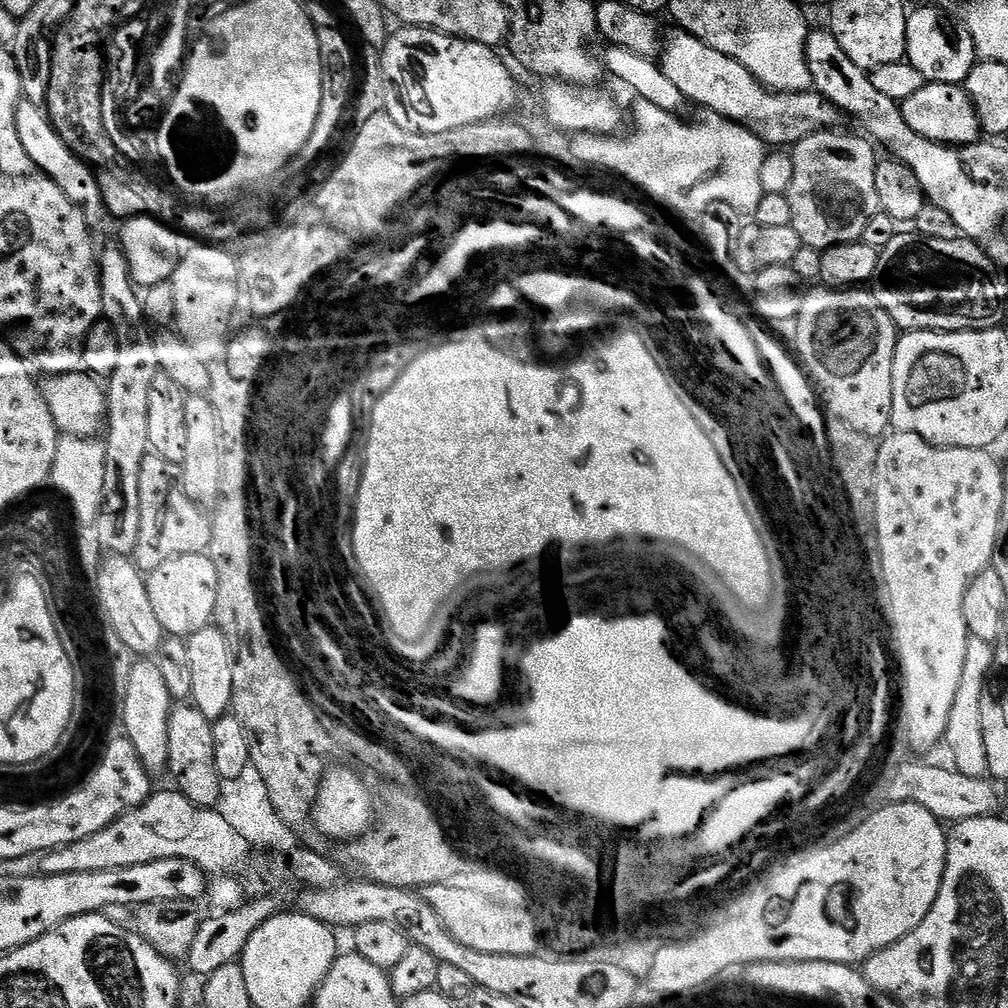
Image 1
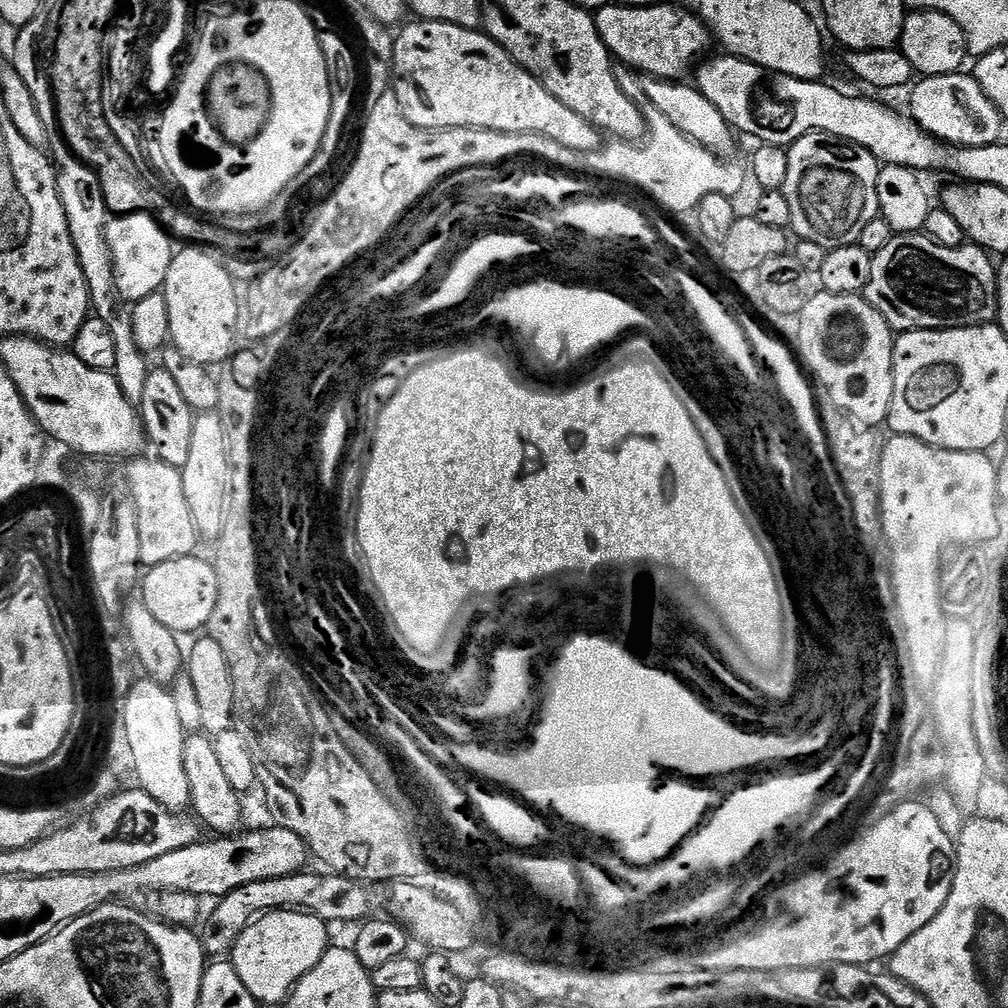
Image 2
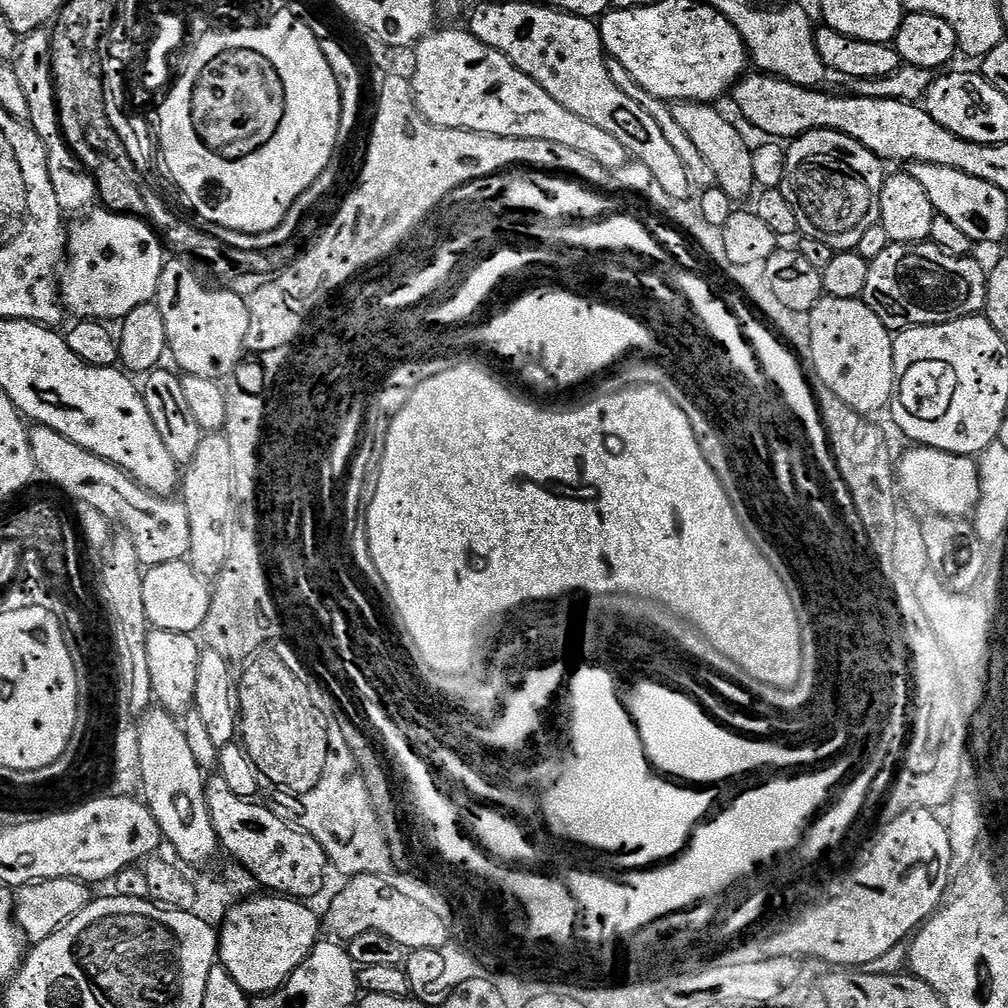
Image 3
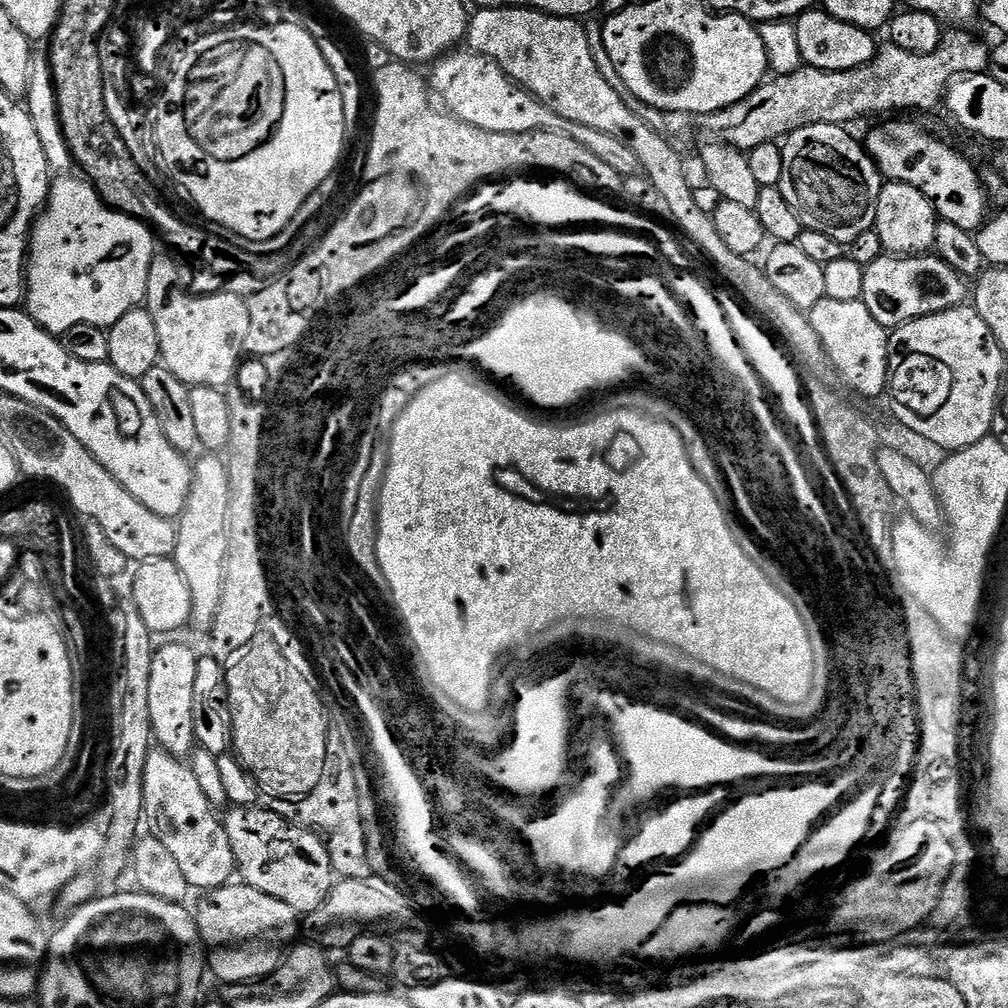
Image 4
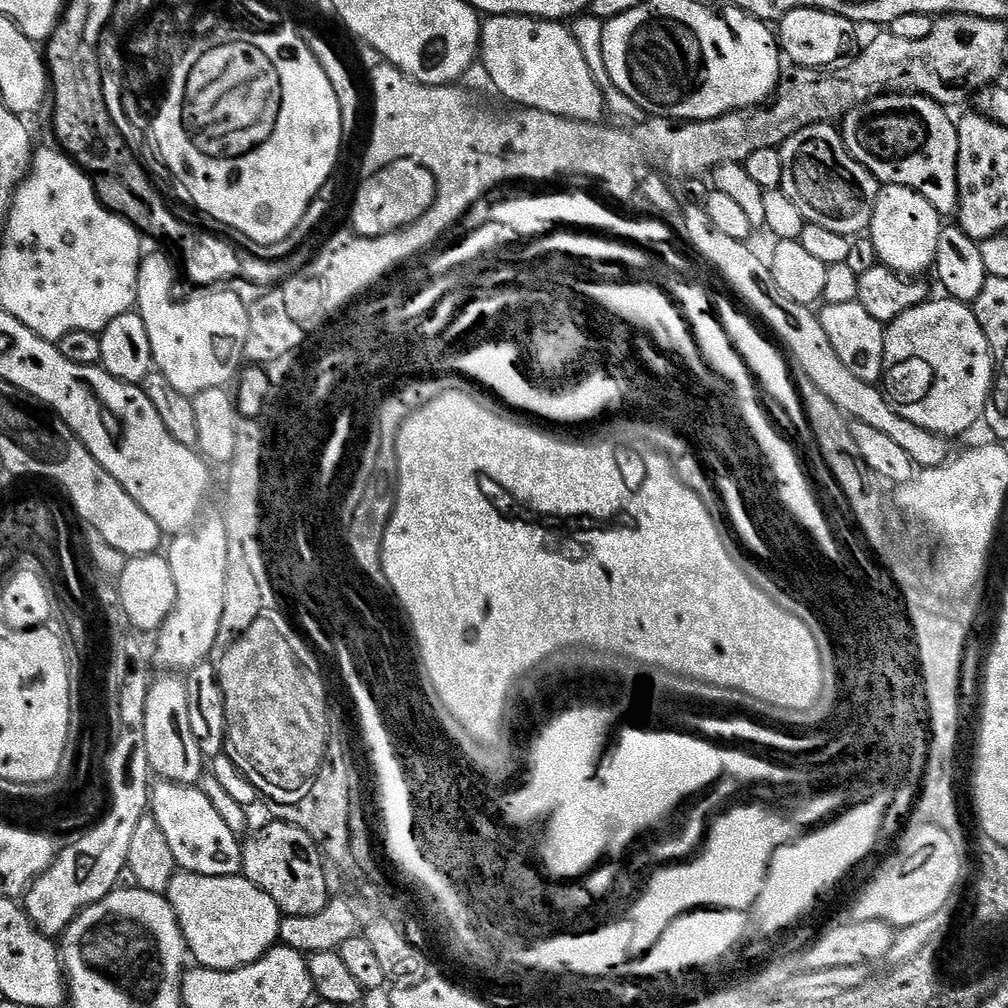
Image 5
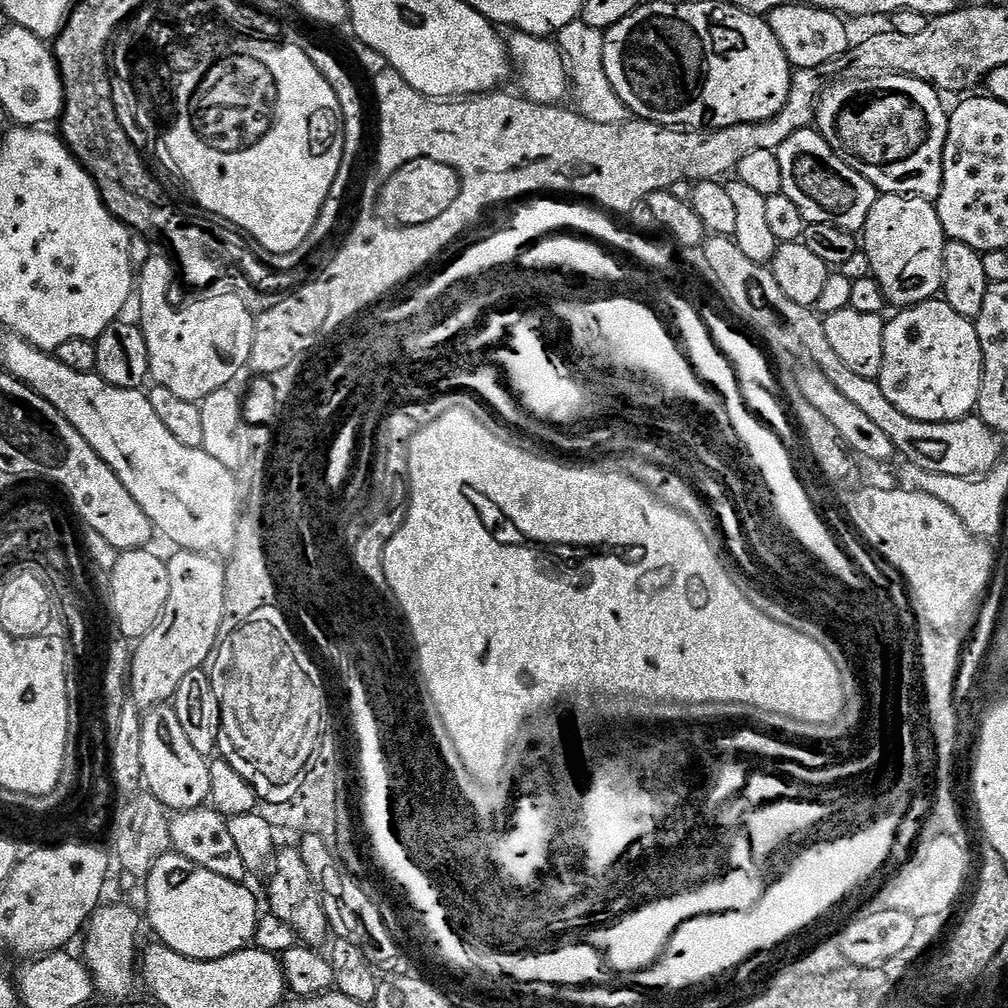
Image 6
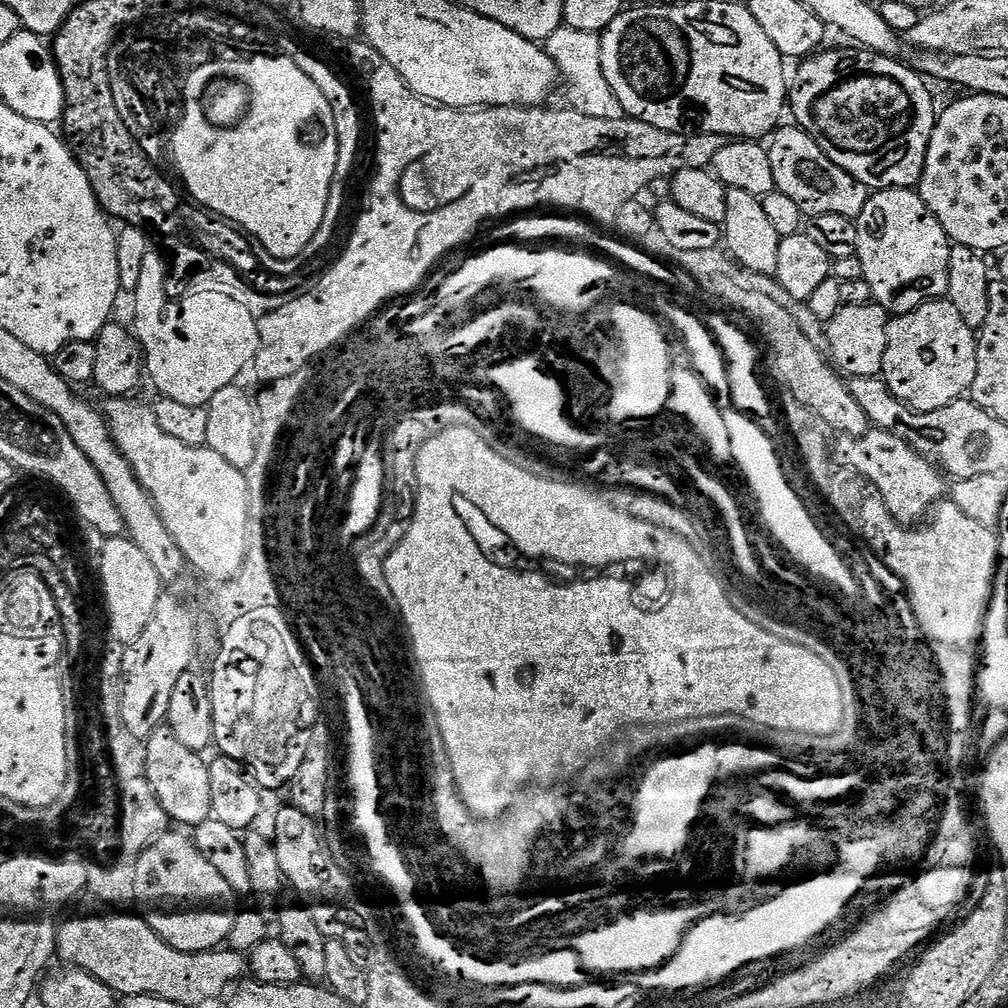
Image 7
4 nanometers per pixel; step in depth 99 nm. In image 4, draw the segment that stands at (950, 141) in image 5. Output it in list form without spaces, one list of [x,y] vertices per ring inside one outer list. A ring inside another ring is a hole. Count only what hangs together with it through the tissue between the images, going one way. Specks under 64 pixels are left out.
[[[888,118],[885,124],[880,124],[866,139],[868,155],[880,169],[881,177],[885,181],[897,184],[909,184],[914,186],[934,206],[937,217],[946,222],[954,222],[954,226],[962,226],[962,230],[970,233],[977,233],[986,223],[989,215],[989,197],[986,195],[985,185],[982,178],[972,169],[972,164],[960,152],[955,152],[944,140],[931,136],[924,128],[919,128],[912,120],[900,120],[904,118]]]

